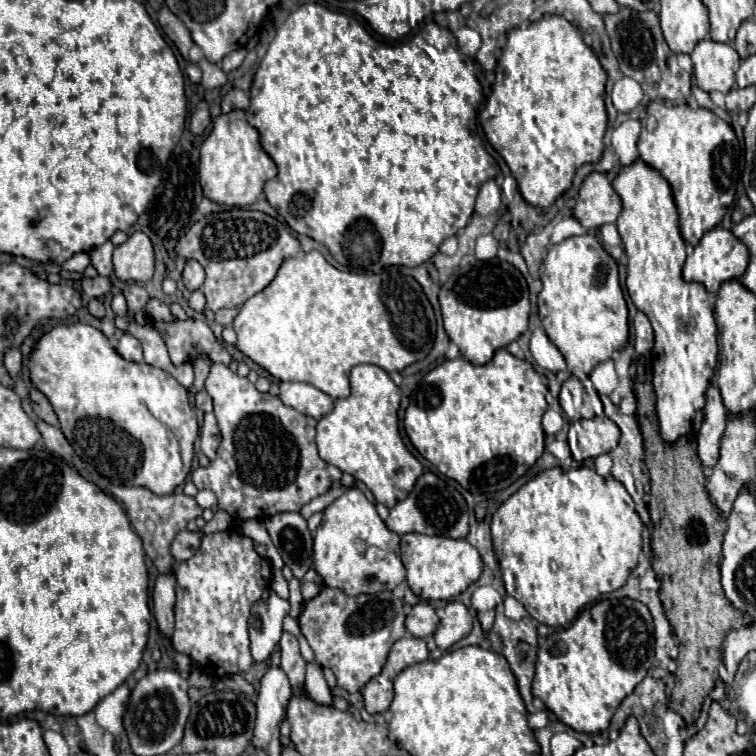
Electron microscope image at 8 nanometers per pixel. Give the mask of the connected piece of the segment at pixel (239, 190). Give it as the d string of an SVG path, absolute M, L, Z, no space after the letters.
M232 110L214 118L212 130L200 146L198 176L204 196L228 206L254 204L264 188L264 182L276 176L276 164L262 148L260 134L246 122L244 110Z

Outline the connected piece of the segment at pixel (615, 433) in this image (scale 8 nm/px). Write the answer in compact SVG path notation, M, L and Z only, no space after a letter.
M590 418L590 420L576 420L574 428L570 424L568 444L573 458L583 461L582 450L586 456L596 458L616 448L620 438L620 428L610 418Z

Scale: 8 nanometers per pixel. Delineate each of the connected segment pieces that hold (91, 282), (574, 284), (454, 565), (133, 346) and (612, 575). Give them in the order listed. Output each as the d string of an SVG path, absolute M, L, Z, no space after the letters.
M96 276L96 278L82 278L80 280L80 288L88 298L98 298L102 294L106 294L110 290L110 280L104 276Z
M594 234L570 236L560 244L552 244L542 270L542 292L538 294L538 309L542 328L548 338L558 346L566 360L568 370L584 381L598 362L604 362L612 356L616 348L622 348L628 342L628 308L618 282L618 266L610 254L602 248Z
M404 534L402 536L402 562L406 566L406 582L412 592L422 600L450 600L458 598L482 574L482 560L478 550L468 540L454 540L448 536Z
M122 334L122 338L118 340L118 344L114 348L124 360L132 360L132 362L144 360L144 358L140 358L140 340L130 334Z
M580 466L569 470L550 468L540 472L506 502L502 502L492 516L490 528L494 554L498 556L507 595L522 602L526 612L540 624L568 626L586 604L594 602L600 594L614 592L626 584L642 552L644 526L634 510L634 500L618 480L612 476L602 478L596 470Z

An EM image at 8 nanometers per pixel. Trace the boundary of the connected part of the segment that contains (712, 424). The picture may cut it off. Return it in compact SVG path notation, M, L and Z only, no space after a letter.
M712 384L706 394L706 408L704 408L704 424L698 432L698 456L702 466L714 466L720 458L720 440L726 430L728 412L722 404L718 388Z

